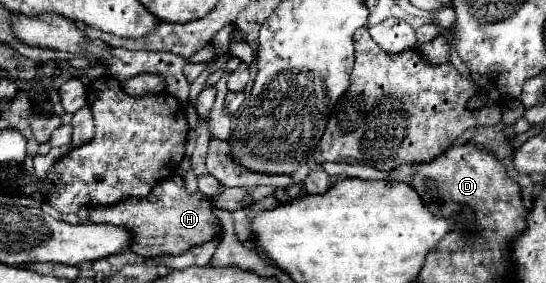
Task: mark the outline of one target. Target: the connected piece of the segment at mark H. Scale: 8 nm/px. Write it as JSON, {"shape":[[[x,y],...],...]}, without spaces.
{"shape":[[[172,175],[162,183],[156,183],[154,191],[144,199],[126,199],[110,207],[94,207],[90,209],[88,219],[90,223],[108,223],[128,229],[132,233],[130,251],[140,257],[180,255],[194,245],[210,241],[220,229],[212,203],[202,193],[188,193],[180,175]]]}

